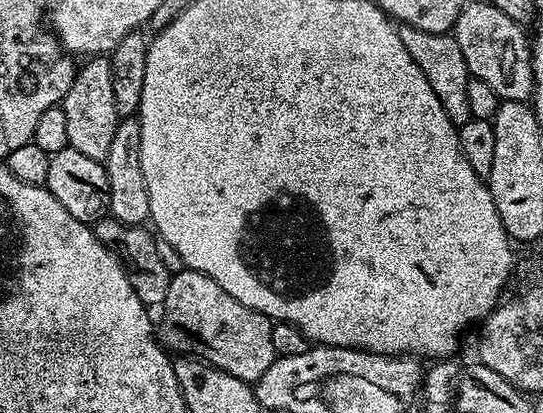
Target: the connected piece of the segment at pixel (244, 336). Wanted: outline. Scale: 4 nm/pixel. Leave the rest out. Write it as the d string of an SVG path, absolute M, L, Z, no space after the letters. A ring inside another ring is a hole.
M183 269L171 277L168 284L168 296L160 307L162 326L160 322L160 341L167 351L178 356L193 356L202 359L210 366L220 368L232 376L251 384L257 382L275 360L272 346L272 332L275 323L260 312L248 308L248 304L240 304L236 296L228 296L216 280L204 276L195 270Z

